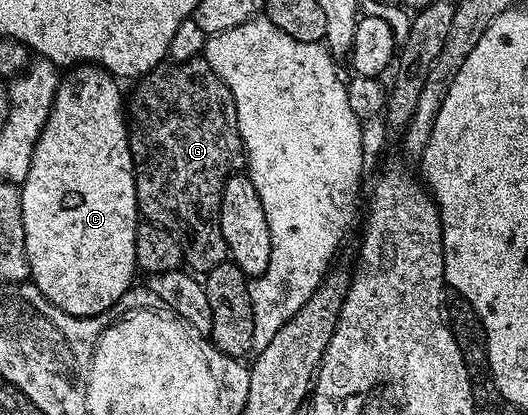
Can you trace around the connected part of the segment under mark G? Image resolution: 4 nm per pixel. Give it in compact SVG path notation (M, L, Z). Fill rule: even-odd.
M188 57L183 61L185 63L165 61L135 84L132 103L130 99L128 147L132 150L132 166L136 172L139 214L176 238L178 245L182 245L184 263L193 272L207 273L229 258L226 237L220 228L220 207L230 176L239 163L241 166L246 150L240 138L232 90L202 57Z

